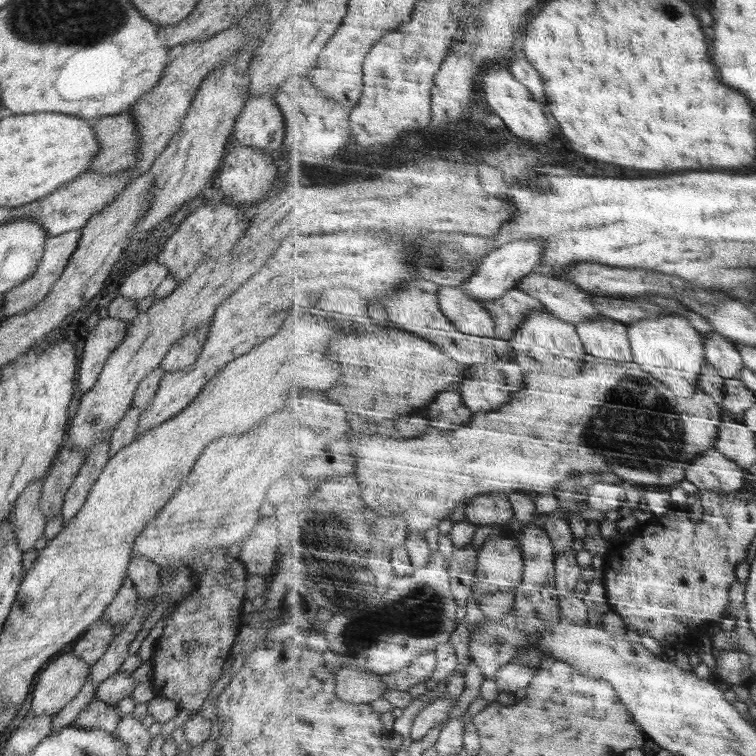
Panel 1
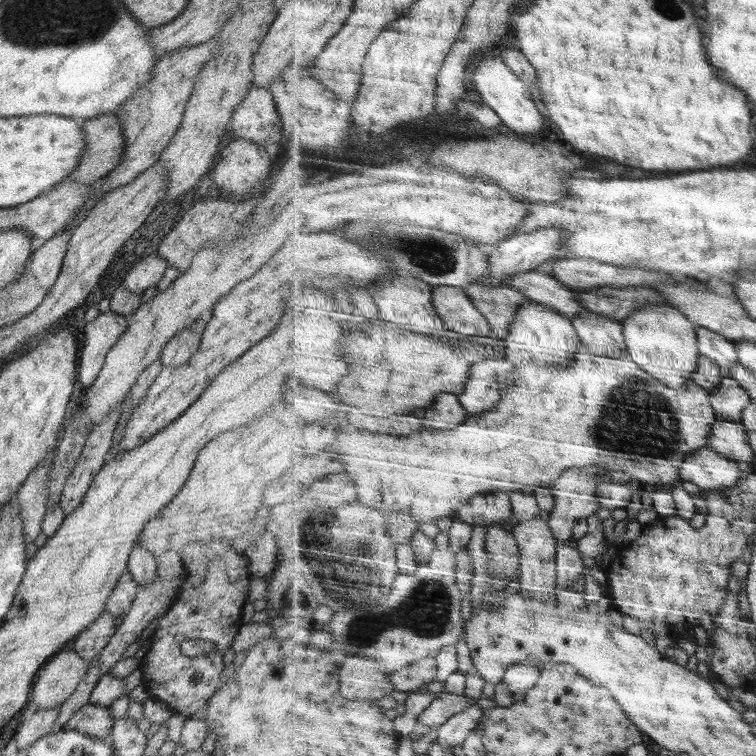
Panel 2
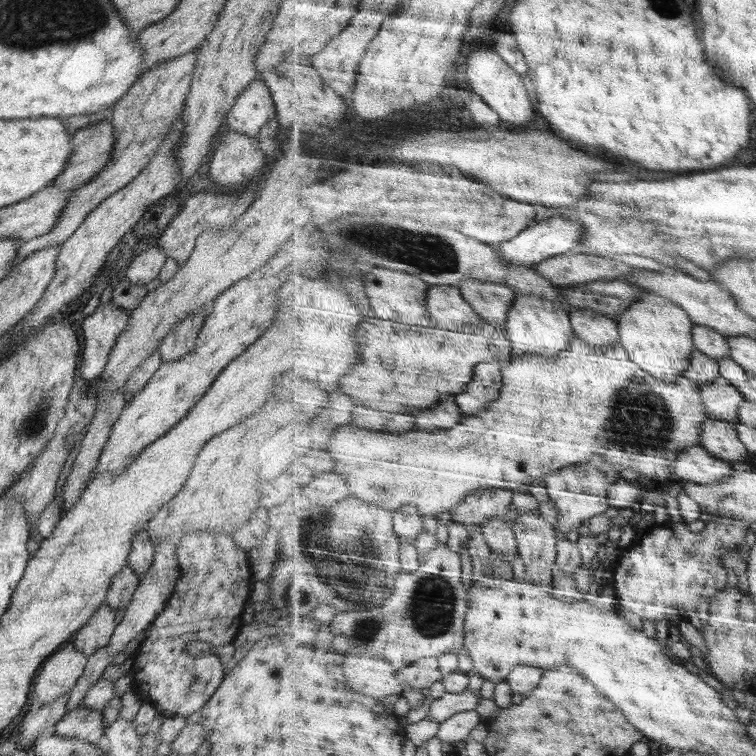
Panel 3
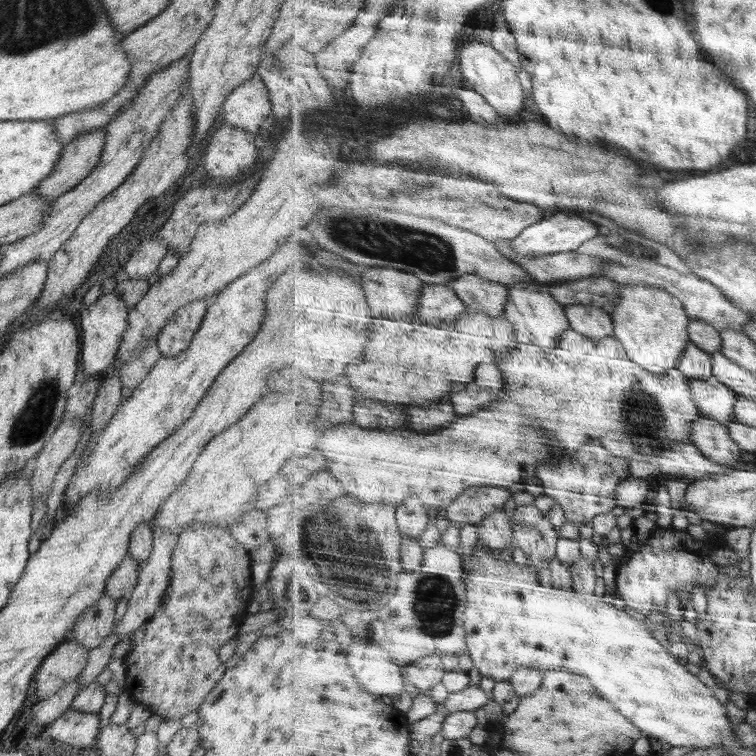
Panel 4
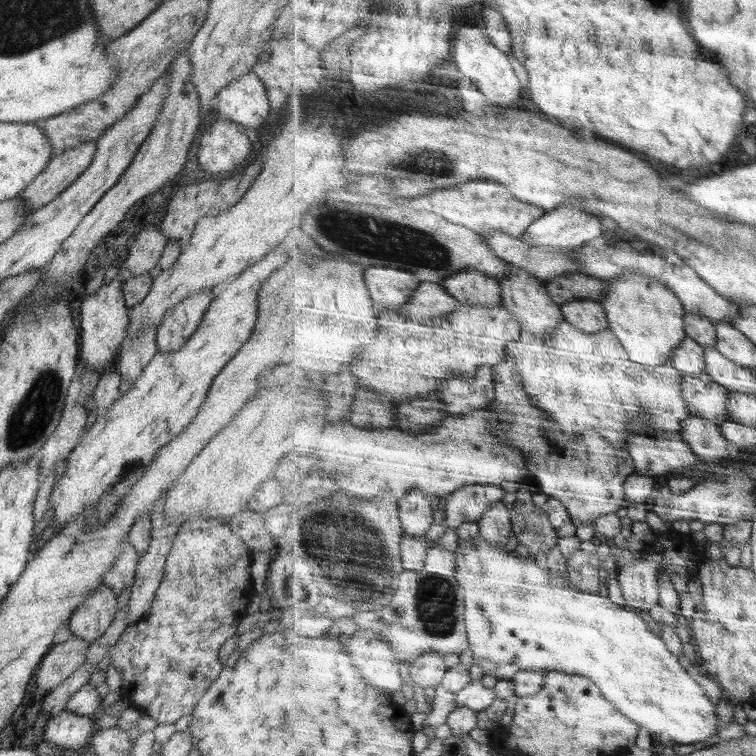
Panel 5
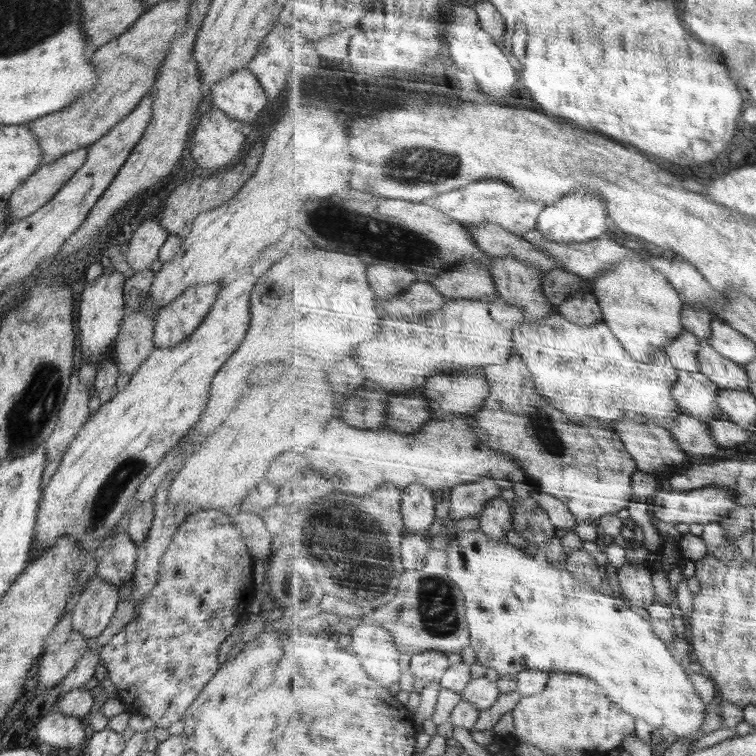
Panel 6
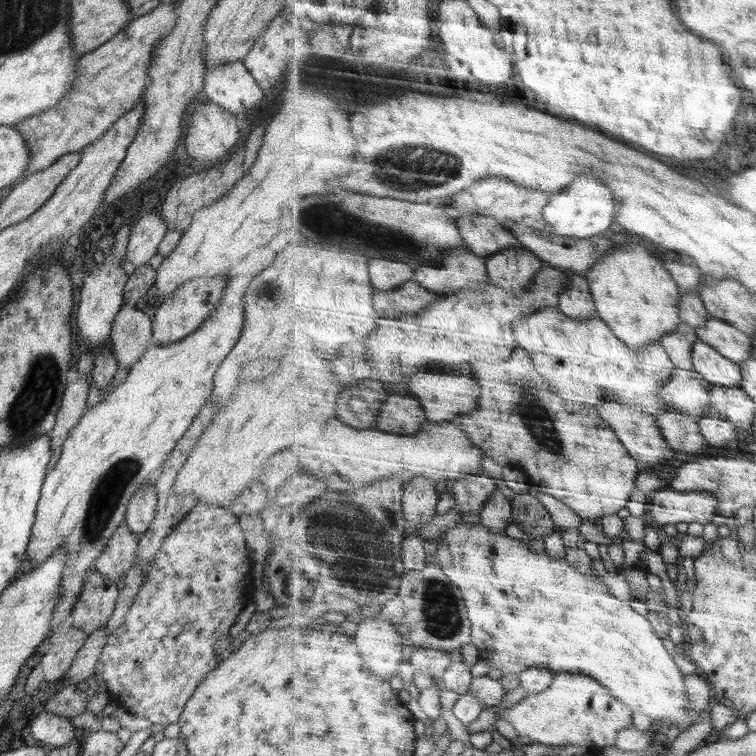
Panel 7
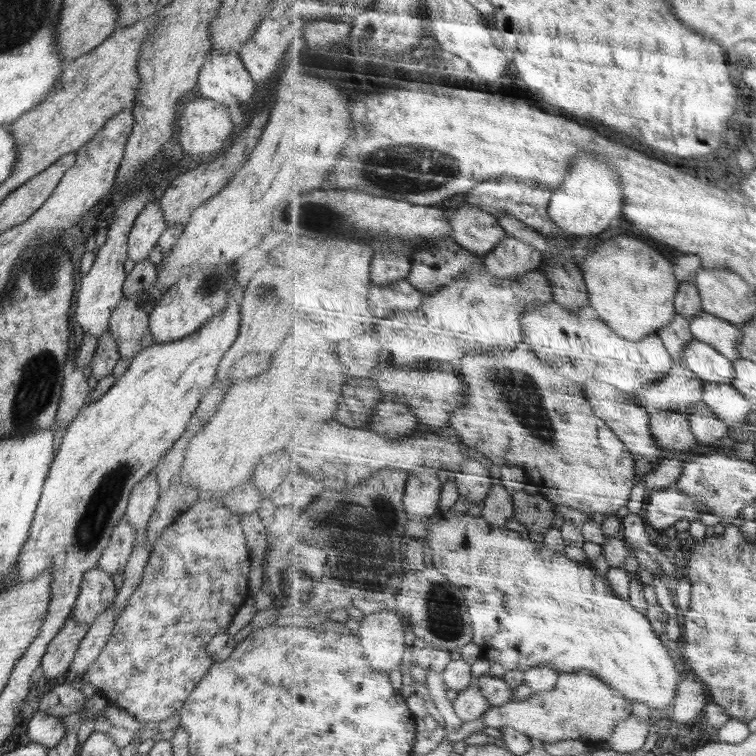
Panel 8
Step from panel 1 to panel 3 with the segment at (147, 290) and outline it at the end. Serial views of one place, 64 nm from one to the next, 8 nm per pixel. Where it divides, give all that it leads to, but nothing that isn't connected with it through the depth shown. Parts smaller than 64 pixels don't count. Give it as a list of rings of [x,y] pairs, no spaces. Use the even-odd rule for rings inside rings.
[[[157,245],[148,246],[130,263],[126,278],[132,286],[145,286],[159,277],[166,258],[166,254]]]

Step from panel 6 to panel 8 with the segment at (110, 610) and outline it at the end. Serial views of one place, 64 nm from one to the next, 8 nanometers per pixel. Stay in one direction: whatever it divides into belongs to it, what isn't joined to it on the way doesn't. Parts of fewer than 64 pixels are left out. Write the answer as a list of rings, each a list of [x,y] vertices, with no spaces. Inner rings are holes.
[[[98,566],[87,570],[71,614],[90,627],[108,606],[113,606],[116,594],[116,586],[108,572],[100,570]]]

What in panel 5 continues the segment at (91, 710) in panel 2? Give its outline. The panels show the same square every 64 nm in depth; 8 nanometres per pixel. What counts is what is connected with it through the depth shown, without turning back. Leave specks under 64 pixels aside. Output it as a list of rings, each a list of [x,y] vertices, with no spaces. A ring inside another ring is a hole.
[[[70,711],[49,718],[43,730],[43,738],[53,743],[70,749],[79,749],[89,746],[96,718],[92,715],[78,715]]]

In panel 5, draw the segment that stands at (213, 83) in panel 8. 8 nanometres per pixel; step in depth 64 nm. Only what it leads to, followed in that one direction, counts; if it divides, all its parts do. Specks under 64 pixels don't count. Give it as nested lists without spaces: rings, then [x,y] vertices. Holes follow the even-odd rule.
[[[254,72],[230,82],[224,90],[220,90],[216,101],[220,114],[246,129],[258,129],[268,122],[268,116],[274,116],[264,83]]]

